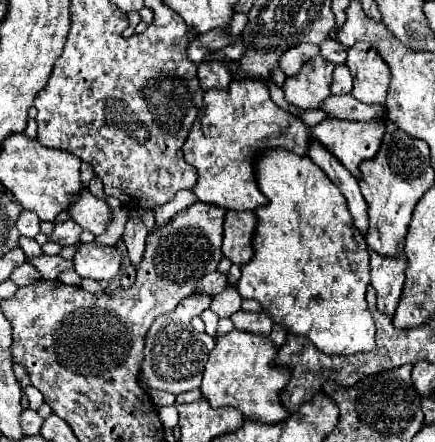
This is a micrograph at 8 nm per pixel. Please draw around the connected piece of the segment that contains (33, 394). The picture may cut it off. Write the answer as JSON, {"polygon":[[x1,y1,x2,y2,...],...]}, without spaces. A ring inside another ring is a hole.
{"polygon":[[28,385,28,387,24,387,24,393,26,393,28,401,30,401,30,409,34,409,34,411,36,411,36,409,44,403,44,397,42,397,42,393,40,393,36,387]]}

